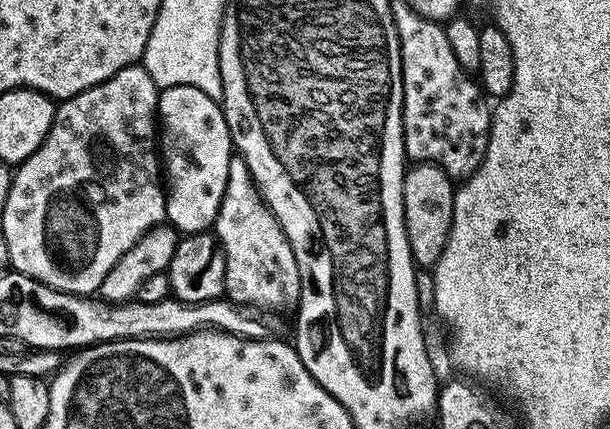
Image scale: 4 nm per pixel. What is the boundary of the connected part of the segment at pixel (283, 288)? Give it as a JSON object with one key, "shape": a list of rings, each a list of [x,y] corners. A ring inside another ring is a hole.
{"shape":[[[233,159],[230,166],[230,178],[226,186],[224,201],[214,225],[214,236],[223,249],[226,264],[225,290],[226,296],[233,304],[253,310],[265,308],[268,312],[284,312],[287,308],[295,309],[300,302],[300,275],[298,274],[298,258],[294,258],[294,250],[286,238],[280,223],[260,198],[256,183],[252,181],[250,170],[242,159]]]}

